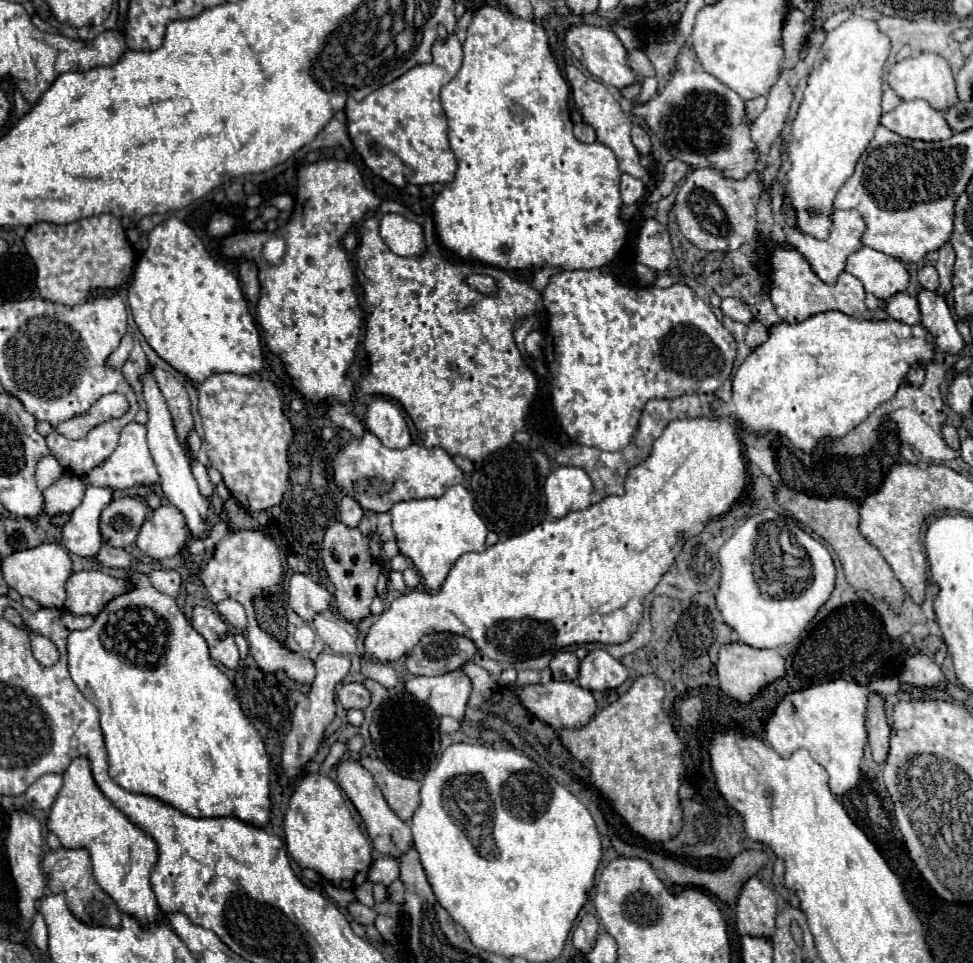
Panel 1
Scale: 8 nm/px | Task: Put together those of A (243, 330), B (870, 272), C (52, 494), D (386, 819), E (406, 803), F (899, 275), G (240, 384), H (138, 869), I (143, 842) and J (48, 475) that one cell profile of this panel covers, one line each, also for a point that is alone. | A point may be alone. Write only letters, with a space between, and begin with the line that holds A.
A
B F
C
D
E
G
H I
J

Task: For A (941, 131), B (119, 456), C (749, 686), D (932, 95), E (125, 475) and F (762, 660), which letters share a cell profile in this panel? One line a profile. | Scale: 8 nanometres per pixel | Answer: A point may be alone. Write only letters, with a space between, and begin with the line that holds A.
A
B E
C F
D

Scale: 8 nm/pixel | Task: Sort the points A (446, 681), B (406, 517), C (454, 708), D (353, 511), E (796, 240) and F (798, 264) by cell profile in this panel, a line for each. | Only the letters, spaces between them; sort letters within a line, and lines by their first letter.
A C
B
D
E
F

